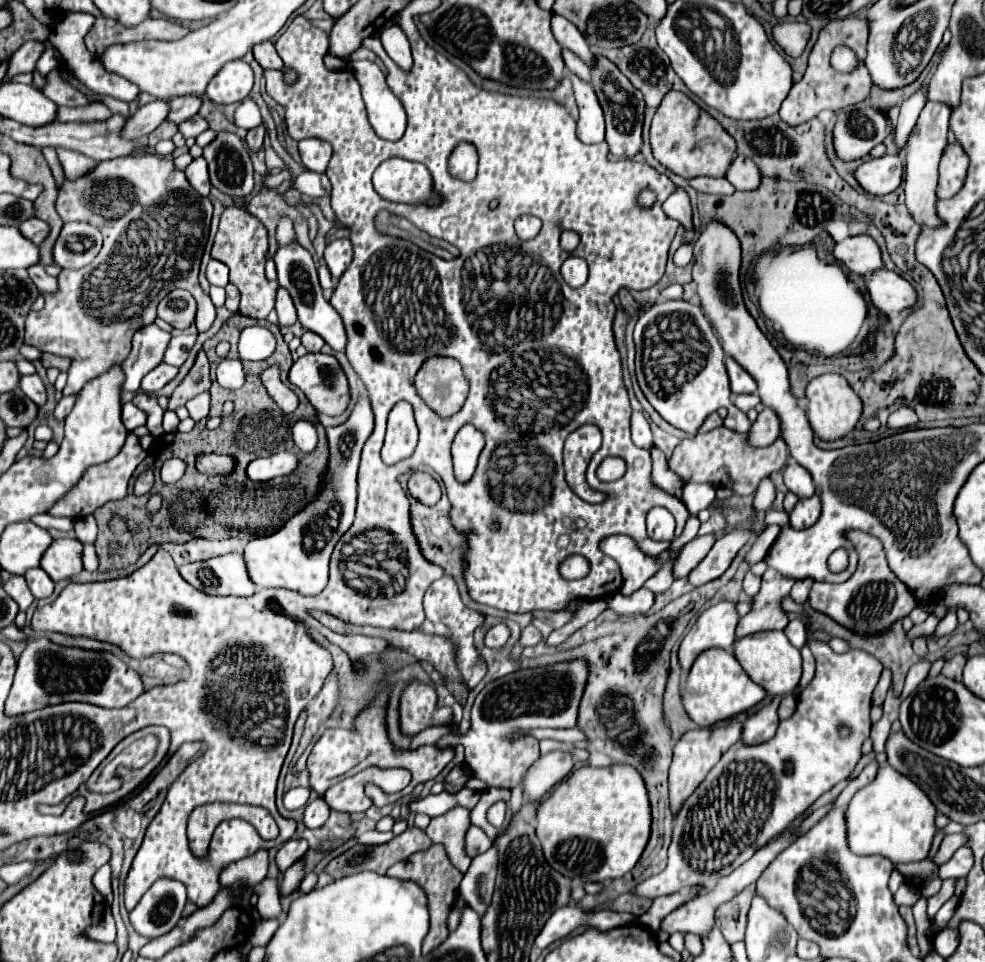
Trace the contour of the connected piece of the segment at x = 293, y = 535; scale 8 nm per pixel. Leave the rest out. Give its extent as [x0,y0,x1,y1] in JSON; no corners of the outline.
[244,395,374,595]

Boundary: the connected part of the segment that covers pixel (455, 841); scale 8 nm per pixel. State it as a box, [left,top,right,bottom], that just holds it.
[426,807,472,873]

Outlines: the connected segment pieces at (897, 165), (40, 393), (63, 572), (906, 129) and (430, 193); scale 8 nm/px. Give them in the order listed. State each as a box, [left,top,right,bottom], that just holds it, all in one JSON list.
[[856,155,902,195],[20,373,48,405],[40,539,84,581],[894,89,928,147],[374,157,442,207]]

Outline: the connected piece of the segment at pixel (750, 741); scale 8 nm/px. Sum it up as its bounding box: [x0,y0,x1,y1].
[742,697,780,745]

